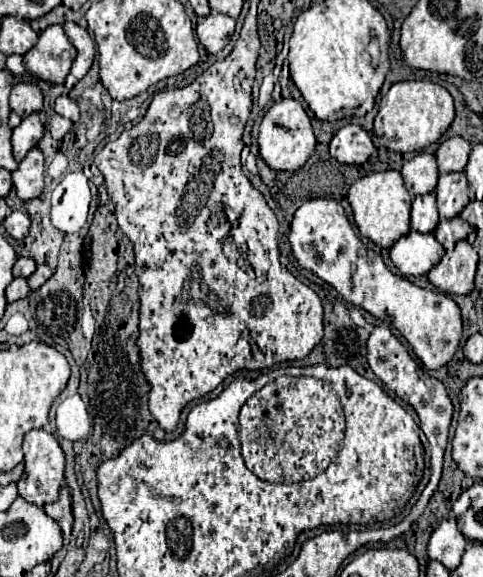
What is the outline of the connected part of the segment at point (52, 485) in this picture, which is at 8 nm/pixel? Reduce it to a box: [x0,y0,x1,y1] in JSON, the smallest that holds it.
[18,429,64,507]

